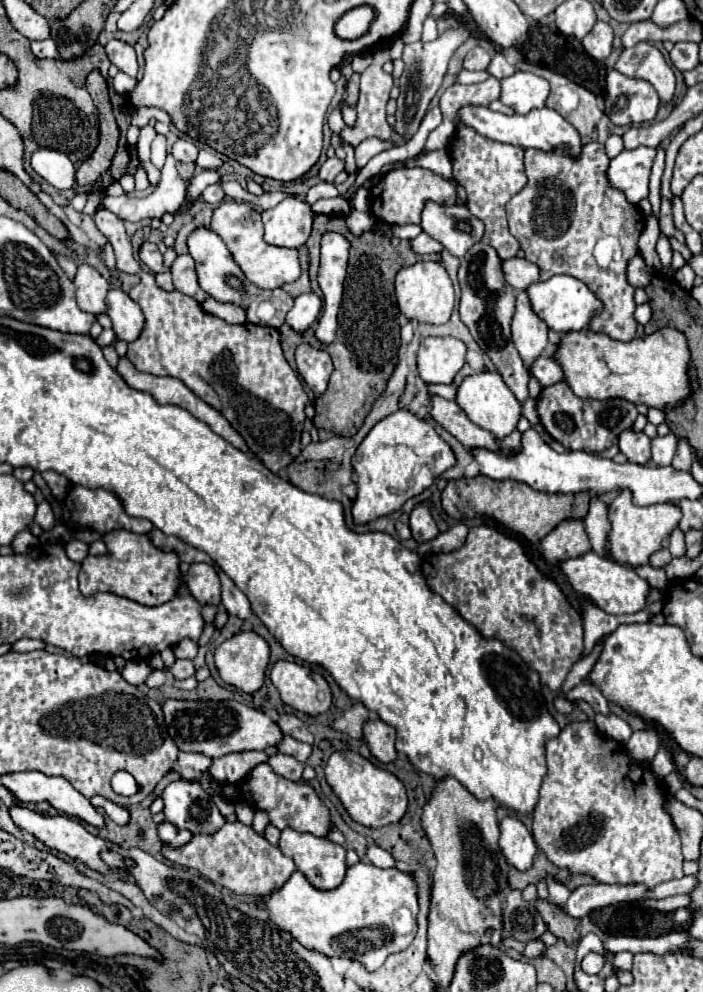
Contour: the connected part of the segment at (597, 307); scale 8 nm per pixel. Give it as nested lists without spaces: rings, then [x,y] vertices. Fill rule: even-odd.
[[[553,276],[545,282],[535,282],[527,288],[527,294],[535,314],[543,318],[551,330],[557,330],[561,334],[587,328],[591,324],[591,318],[595,318],[595,314],[603,310],[599,298],[595,298],[595,294],[591,294],[591,290],[573,276]]]

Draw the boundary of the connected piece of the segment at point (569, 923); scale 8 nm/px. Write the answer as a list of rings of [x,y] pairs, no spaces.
[[[543,898],[535,900],[535,908],[543,916],[543,920],[547,924],[547,930],[551,934],[555,934],[557,938],[563,938],[569,944],[577,942],[581,922],[577,918],[571,918],[565,908],[561,908],[561,906],[557,906],[549,900],[543,900]]]

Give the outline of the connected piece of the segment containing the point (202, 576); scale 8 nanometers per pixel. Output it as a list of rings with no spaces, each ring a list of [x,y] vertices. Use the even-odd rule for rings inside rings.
[[[195,562],[185,574],[185,584],[191,596],[201,604],[221,604],[221,584],[213,566]]]

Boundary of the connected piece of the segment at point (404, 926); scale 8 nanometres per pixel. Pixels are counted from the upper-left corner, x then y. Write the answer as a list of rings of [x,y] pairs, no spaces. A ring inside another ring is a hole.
[[[361,860],[347,870],[345,880],[333,890],[319,890],[311,886],[311,882],[307,882],[307,878],[299,870],[295,870],[281,888],[273,890],[267,896],[261,896],[259,902],[261,908],[267,910],[267,914],[271,914],[271,920],[277,926],[283,926],[283,930],[289,930],[305,948],[325,956],[341,956],[341,958],[345,952],[345,956],[361,962],[367,970],[373,972],[385,962],[389,954],[405,950],[415,938],[417,912],[419,912],[417,890],[419,888],[415,886],[413,874],[401,872],[399,868],[383,870],[373,866],[371,862]]]

